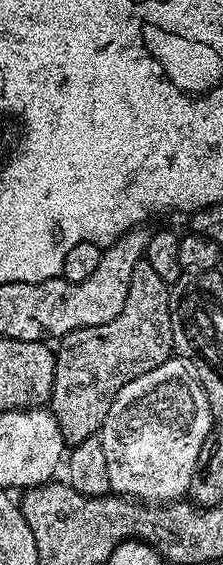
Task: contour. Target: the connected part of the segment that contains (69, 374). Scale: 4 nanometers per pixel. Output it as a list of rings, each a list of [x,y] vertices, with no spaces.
[[[142,259],[135,263],[135,275],[131,275],[131,291],[127,291],[127,303],[111,323],[76,329],[60,338],[58,345],[61,346],[56,346],[55,349],[57,366],[53,376],[53,393],[48,399],[47,408],[53,414],[66,446],[72,447],[83,443],[83,439],[98,436],[119,391],[123,391],[127,383],[139,379],[144,373],[159,367],[174,356],[169,290],[170,286],[159,279],[159,274],[151,268],[151,263]]]

